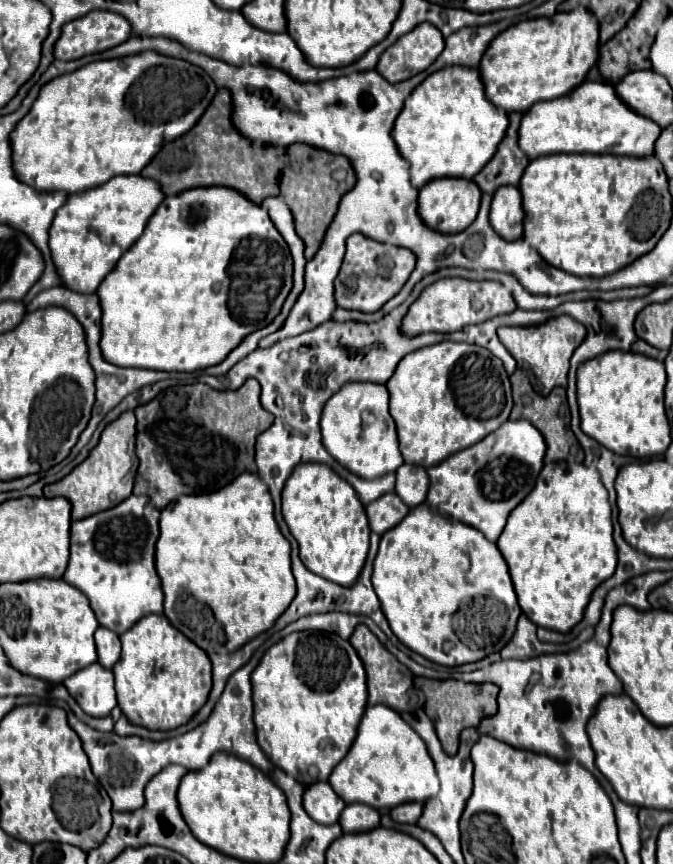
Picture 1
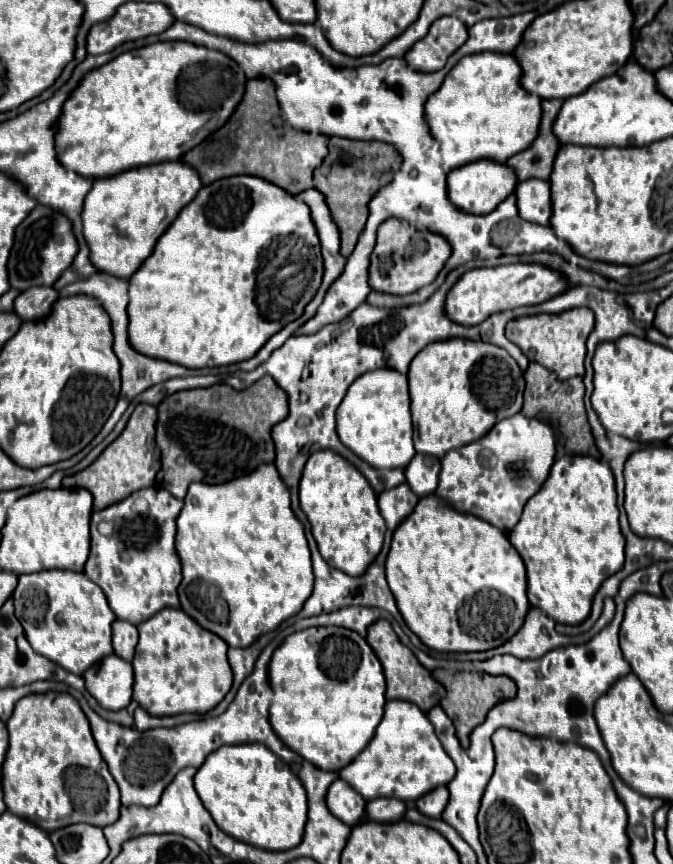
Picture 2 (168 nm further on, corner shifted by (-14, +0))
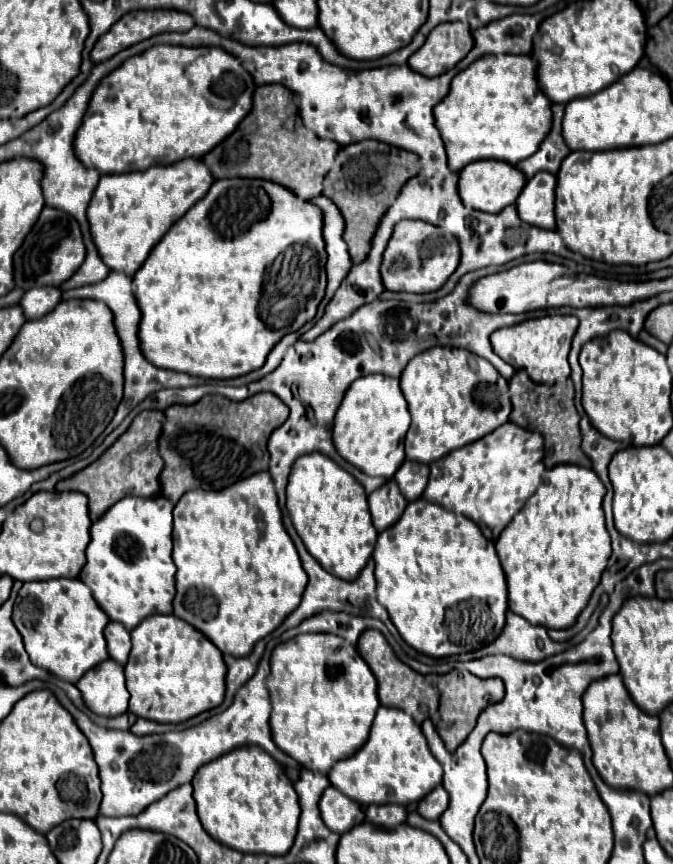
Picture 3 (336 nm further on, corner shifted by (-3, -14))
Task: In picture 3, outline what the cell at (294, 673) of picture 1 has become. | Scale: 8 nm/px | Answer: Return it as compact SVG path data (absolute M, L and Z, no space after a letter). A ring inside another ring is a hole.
M306 633L280 643L270 659L270 677L266 681L272 701L270 727L274 743L302 767L326 775L336 761L352 757L368 739L370 725L380 707L376 695L376 677L346 639L330 633Z

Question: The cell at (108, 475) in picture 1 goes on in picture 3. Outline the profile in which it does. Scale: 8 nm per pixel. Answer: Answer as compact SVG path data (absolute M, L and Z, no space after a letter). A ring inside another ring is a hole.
M142 411L136 415L136 419L130 423L124 435L116 439L116 443L102 453L100 459L90 463L86 469L78 471L76 475L60 481L56 485L56 491L80 491L88 497L88 509L90 519L96 521L102 517L106 509L110 509L114 503L128 495L138 497L154 497L160 493L158 475L164 467L160 455L158 455L158 435L164 421L162 411Z

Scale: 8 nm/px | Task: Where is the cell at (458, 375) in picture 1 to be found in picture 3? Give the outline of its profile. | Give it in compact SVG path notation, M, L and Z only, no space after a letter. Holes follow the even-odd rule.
M432 347L416 355L400 375L412 425L406 433L406 459L432 463L450 451L482 439L508 421L512 411L508 381L488 363L466 349Z

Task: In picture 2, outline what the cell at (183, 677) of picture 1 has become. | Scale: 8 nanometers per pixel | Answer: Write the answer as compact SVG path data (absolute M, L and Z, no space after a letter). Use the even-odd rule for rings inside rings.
M161 609L137 625L139 643L133 657L133 699L151 715L207 713L231 689L233 675L227 663L227 643L197 625L181 609Z

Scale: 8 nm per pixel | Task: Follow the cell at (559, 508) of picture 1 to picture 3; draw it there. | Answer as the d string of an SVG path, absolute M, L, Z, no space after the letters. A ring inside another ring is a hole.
M558 465L544 473L540 487L496 539L508 581L508 607L530 623L568 629L586 607L612 555L604 525L604 485L592 469Z

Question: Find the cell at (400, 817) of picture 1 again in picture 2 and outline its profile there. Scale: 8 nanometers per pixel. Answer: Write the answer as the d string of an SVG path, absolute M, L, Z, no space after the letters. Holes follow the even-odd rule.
M445 785L433 789L431 793L425 793L417 799L417 809L429 817L441 817L445 805L449 801L449 789Z

